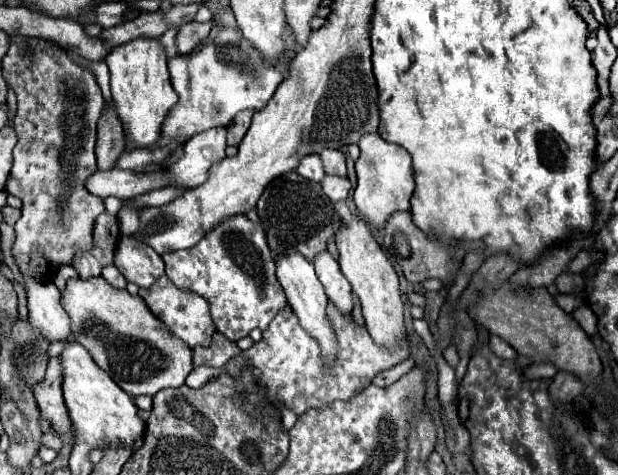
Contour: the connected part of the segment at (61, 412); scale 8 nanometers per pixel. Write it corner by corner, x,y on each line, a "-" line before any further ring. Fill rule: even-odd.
58,357
50,359
48,363
48,371
44,381
40,381
38,385
34,385
34,397
36,403
40,407
42,419
48,421
48,425
52,427
54,433
58,435
76,435
74,425
70,421
68,409
64,405
62,399
62,367
58,365

